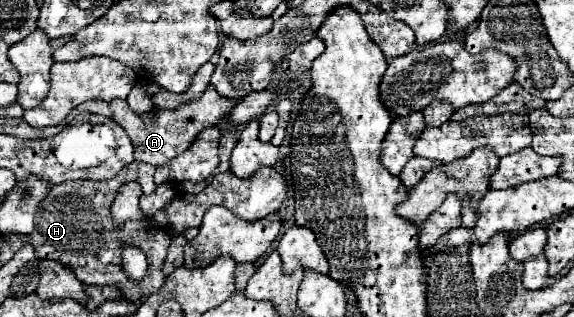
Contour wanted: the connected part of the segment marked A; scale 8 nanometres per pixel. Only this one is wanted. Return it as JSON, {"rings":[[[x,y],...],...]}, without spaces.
{"rings":[[[208,85],[208,89],[204,91],[204,95],[200,99],[180,105],[176,111],[154,109],[154,111],[138,117],[136,113],[130,111],[126,101],[112,101],[110,103],[110,107],[114,109],[114,121],[118,121],[118,125],[122,125],[122,129],[128,133],[128,137],[134,143],[134,159],[142,161],[142,163],[156,165],[156,167],[164,165],[172,157],[184,153],[204,129],[214,127],[224,117],[228,117],[230,111],[234,109],[234,105],[236,105],[234,99],[226,99],[226,97],[218,95],[212,85]]]}

